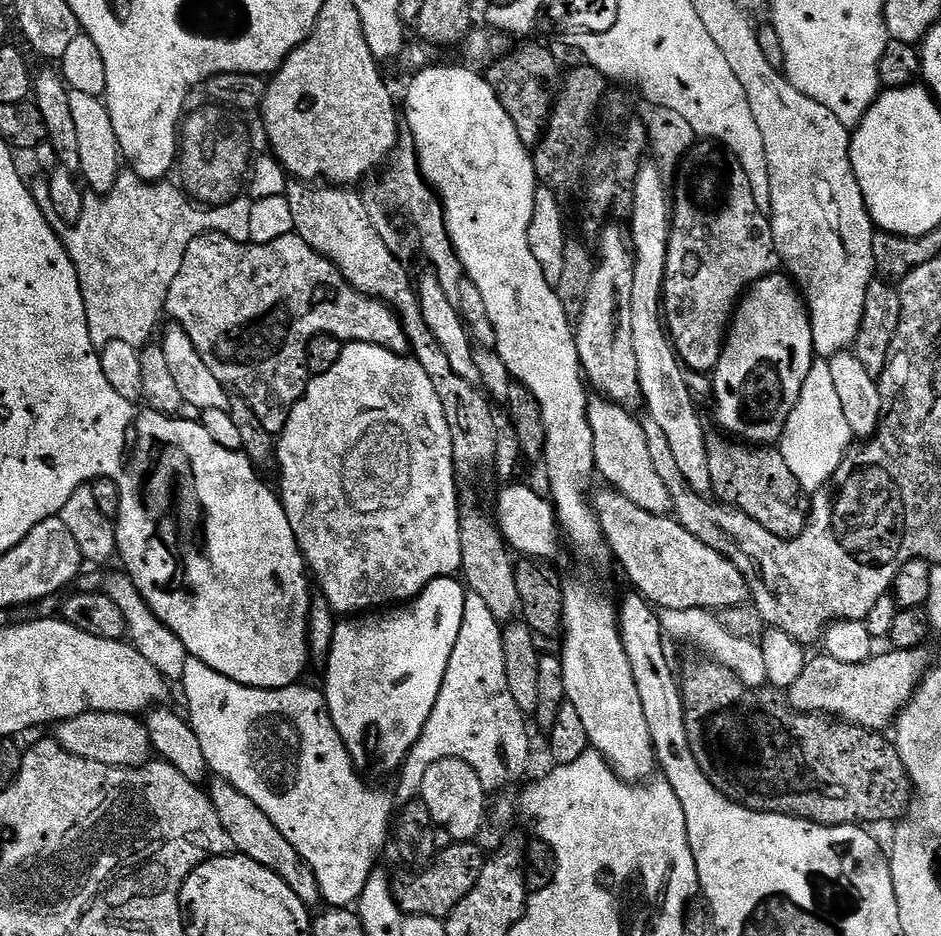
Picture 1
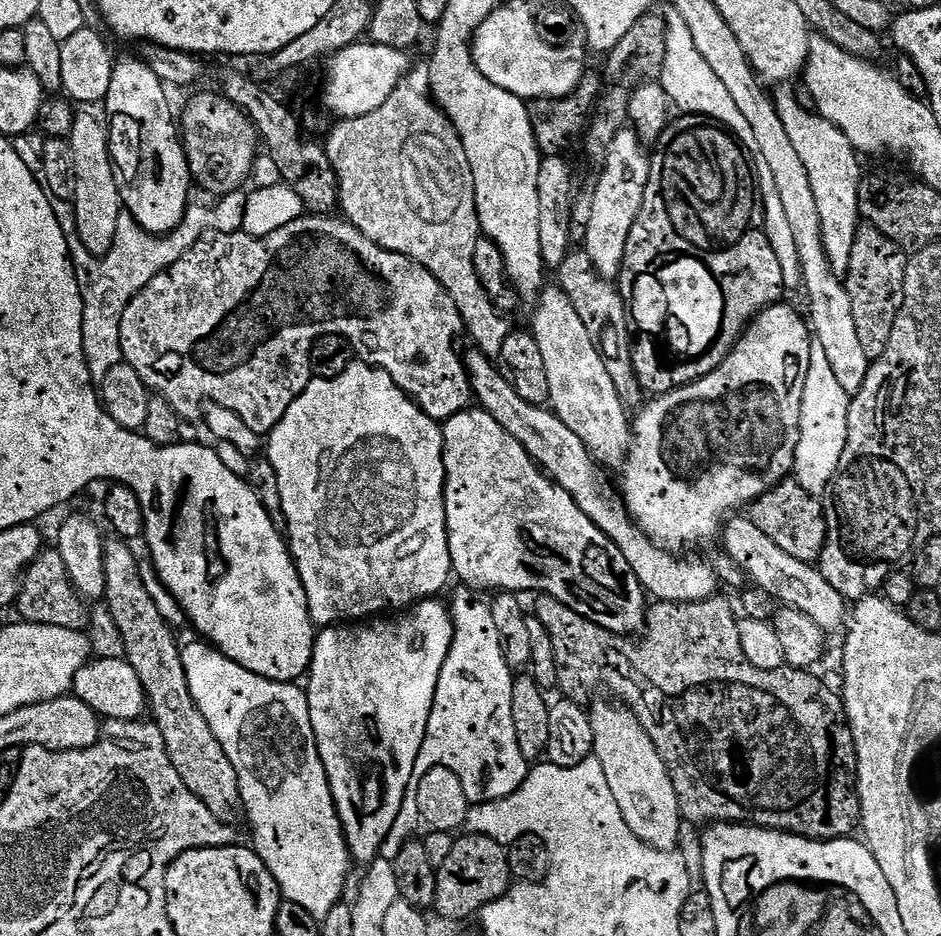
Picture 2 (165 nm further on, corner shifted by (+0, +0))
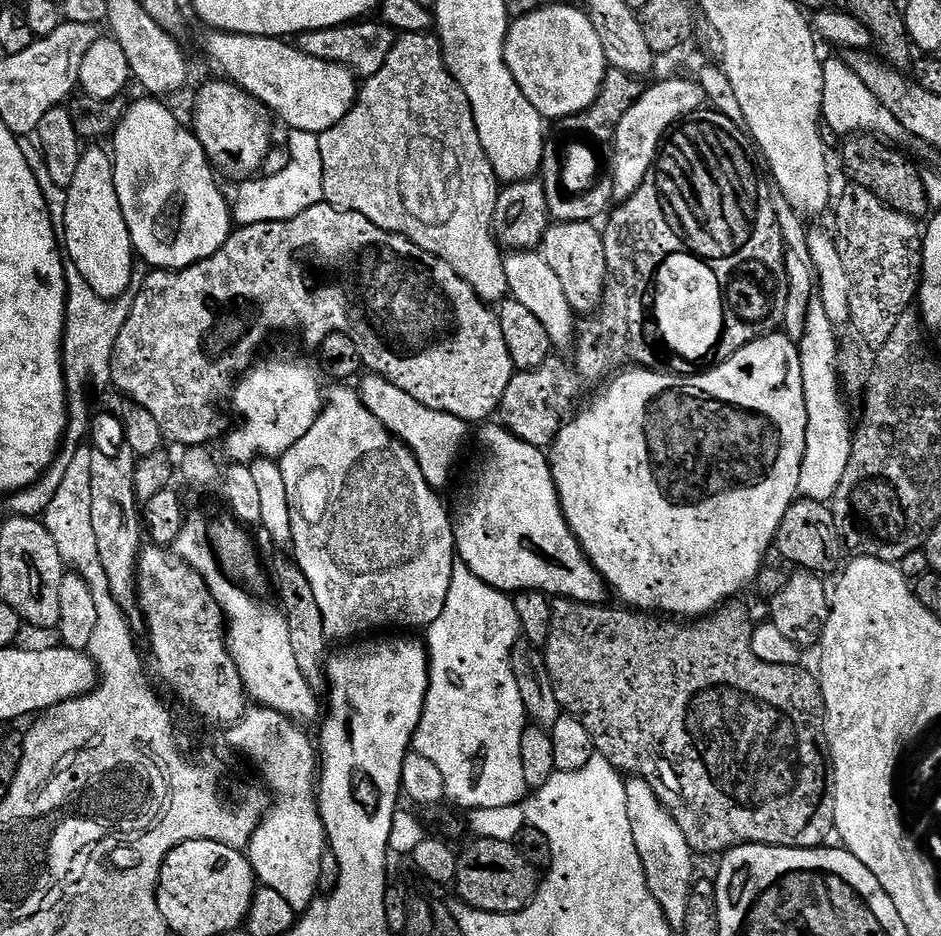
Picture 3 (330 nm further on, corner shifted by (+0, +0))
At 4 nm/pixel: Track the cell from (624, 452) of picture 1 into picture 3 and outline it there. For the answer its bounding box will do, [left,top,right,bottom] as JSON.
[504,251,578,349]

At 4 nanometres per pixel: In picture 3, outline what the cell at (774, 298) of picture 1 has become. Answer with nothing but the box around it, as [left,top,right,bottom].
[550,330,808,618]

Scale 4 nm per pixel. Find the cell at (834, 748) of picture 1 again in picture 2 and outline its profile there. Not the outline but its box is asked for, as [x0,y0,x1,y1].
[534,595,860,840]

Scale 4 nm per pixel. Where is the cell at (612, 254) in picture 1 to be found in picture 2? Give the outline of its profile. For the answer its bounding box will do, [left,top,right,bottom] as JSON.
[582,126,652,281]

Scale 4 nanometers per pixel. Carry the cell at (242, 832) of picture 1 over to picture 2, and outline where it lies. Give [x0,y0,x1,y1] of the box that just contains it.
[103,538,246,825]

